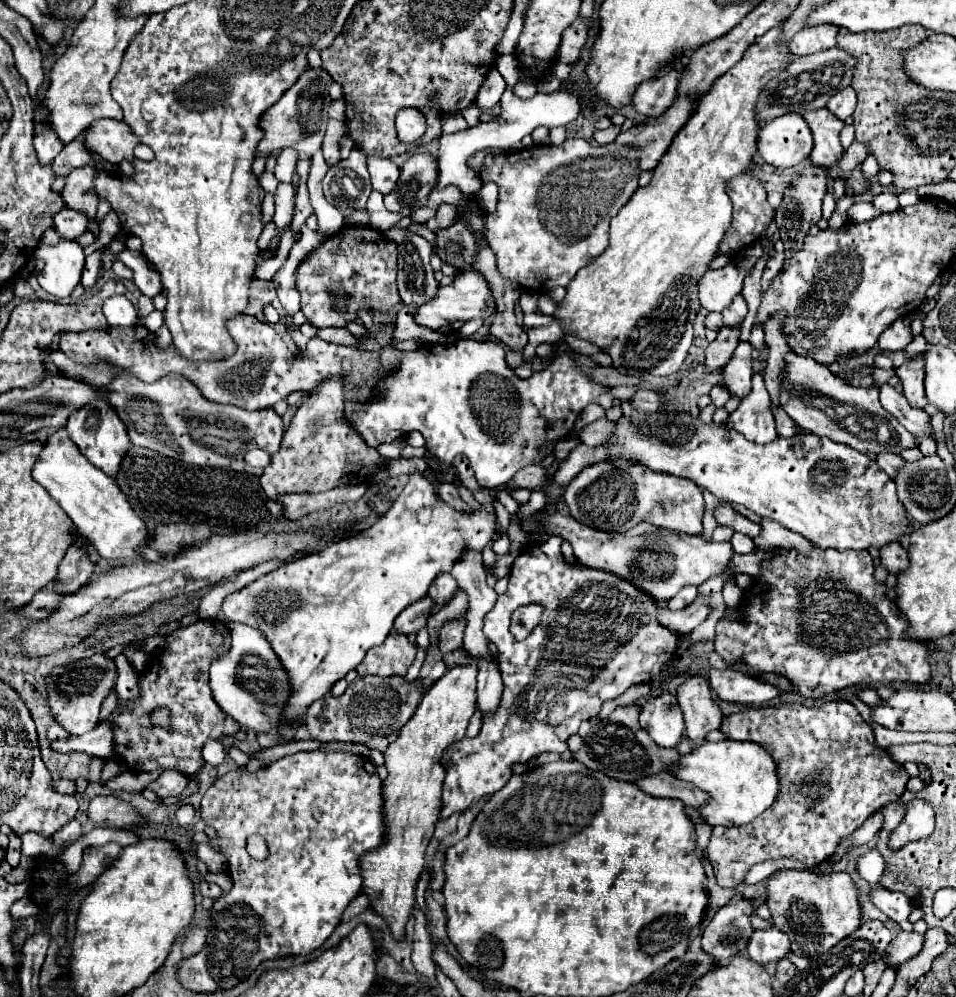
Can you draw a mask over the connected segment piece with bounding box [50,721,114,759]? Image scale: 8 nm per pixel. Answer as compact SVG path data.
M108 721L98 725L94 731L82 735L82 737L66 737L66 739L56 739L50 741L52 751L56 753L72 753L72 751L84 751L92 757L112 757L112 727Z

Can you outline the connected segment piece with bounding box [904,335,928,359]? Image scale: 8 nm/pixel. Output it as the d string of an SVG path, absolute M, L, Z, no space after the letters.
M918 335L918 337L914 337L912 339L912 343L910 343L910 347L906 347L906 351L904 351L904 355L906 355L906 359L914 359L914 357L918 357L920 353L924 353L926 351L926 339L922 337L922 335Z

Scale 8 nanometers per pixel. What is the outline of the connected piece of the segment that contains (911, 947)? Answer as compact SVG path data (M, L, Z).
M900 931L892 941L890 941L890 947L886 947L884 951L884 957L882 961L888 965L888 967L896 967L896 965L902 965L904 961L908 961L910 957L914 957L924 945L924 937L918 935L916 931Z

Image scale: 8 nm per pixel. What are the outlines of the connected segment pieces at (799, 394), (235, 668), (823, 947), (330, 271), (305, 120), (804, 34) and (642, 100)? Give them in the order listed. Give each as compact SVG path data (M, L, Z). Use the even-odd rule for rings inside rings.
M788 353L784 357L784 371L780 375L780 407L794 419L794 423L812 433L828 437L836 443L846 443L858 451L890 451L900 453L914 447L914 437L894 419L878 401L878 387L854 387L832 375L828 367L810 357Z
M232 623L232 645L226 655L218 657L210 665L210 689L218 707L238 721L242 727L248 727L256 733L270 731L278 727L278 715L284 709L284 703L290 695L288 675L282 669L278 657L274 655L264 633L244 623Z
M796 869L776 871L768 877L768 883L766 883L766 903L772 913L772 923L788 935L792 953L804 959L816 959L818 955L830 951L836 943L840 943L844 937L854 933L860 925L858 889L852 885L852 879L848 873L830 873L820 877L814 871L796 871Z
M344 227L338 235L328 237L310 259L298 267L296 279L302 295L302 311L314 327L344 327L354 321L356 311L362 307L390 311L400 301L396 287L396 245L370 227ZM338 283L344 287L344 295L350 297L344 313L328 311L328 300Z
M308 69L300 75L300 79L274 103L262 113L260 127L264 131L264 137L258 143L260 155L278 155L282 149L292 147L296 151L304 151L314 155L320 145L322 137L326 133L328 123L328 105L332 99L328 97L328 87L332 83L332 77L324 69Z
M818 25L818 27L806 27L802 31L798 31L788 47L790 53L796 57L804 57L810 53L818 53L818 51L826 51L830 47L836 45L836 35L838 35L838 27L836 25Z
M666 71L658 75L658 79L650 79L650 83L642 83L634 93L632 105L644 117L662 115L676 99L678 89L678 71Z

